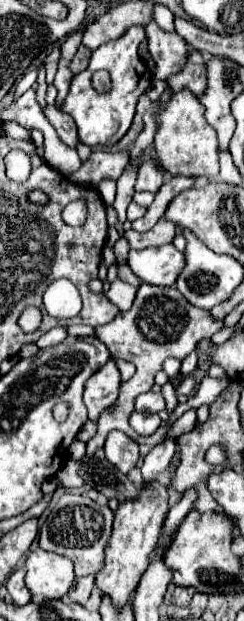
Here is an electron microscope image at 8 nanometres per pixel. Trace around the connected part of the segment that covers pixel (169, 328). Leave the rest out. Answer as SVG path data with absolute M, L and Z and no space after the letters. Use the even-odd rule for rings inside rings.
M142 283L140 289L138 289L138 293L136 293L136 299L134 299L132 309L120 311L110 323L100 325L100 327L96 329L96 335L106 343L106 347L108 347L110 353L112 353L112 357L132 361L132 363L136 365L136 373L134 373L132 379L128 379L126 383L122 383L120 395L118 395L116 403L110 405L110 407L106 407L106 409L100 413L98 423L96 423L96 425L98 425L98 431L96 431L96 435L88 441L86 455L92 457L94 451L104 445L108 433L114 431L114 429L126 433L126 435L128 435L130 439L134 439L138 445L146 445L149 448L153 448L160 443L168 431L168 426L160 427L150 437L142 437L142 435L134 433L134 429L128 425L128 417L130 417L130 413L134 411L134 399L136 399L140 393L150 391L150 387L154 385L154 375L162 369L164 359L176 357L176 359L182 361L190 351L196 349L196 345L198 345L202 339L210 339L214 333L218 333L220 327L222 327L222 321L210 317L208 311L190 305L190 303L182 297L182 293L178 293L176 287L156 287L156 285Z

